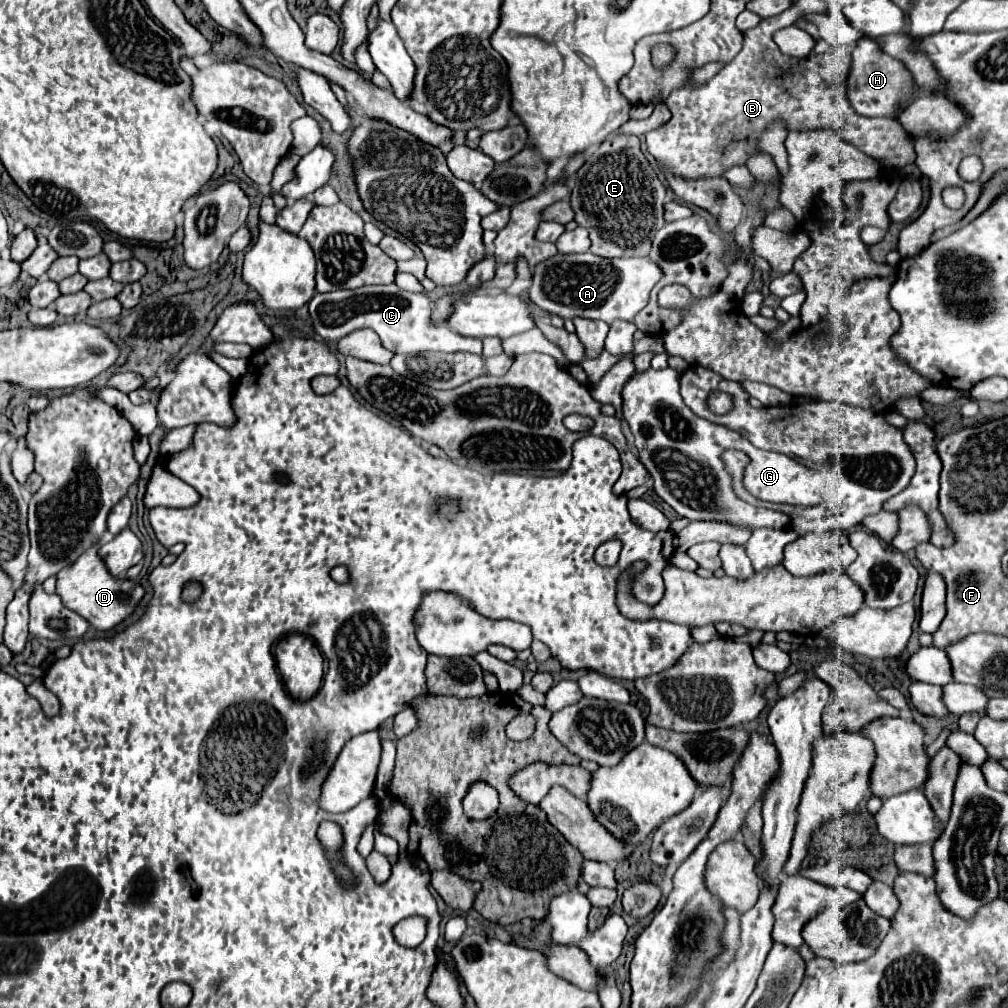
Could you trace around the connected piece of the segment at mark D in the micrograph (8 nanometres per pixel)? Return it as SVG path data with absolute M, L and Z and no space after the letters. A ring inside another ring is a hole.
M91 547L77 559L73 565L65 567L57 575L57 595L61 597L63 605L75 613L79 613L83 619L89 621L97 631L109 631L123 623L133 611L137 609L139 601L145 595L145 589L131 579L117 579L113 577L105 563L97 555L97 547Z

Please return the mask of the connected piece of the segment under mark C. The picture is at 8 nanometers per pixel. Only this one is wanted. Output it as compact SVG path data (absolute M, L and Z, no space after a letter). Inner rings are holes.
M395 283L391 285L365 285L353 291L331 291L317 293L309 303L309 315L313 321L313 329L325 341L339 341L353 331L373 329L383 347L391 353L409 353L419 355L425 351L441 351L441 353L475 353L481 355L483 343L481 339L465 337L451 333L445 325L433 327L429 323L429 299L425 293L409 293L399 289Z

